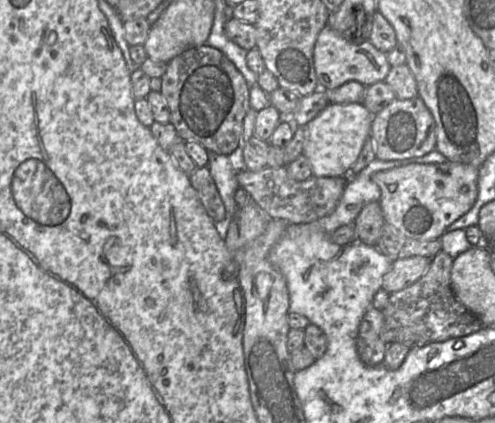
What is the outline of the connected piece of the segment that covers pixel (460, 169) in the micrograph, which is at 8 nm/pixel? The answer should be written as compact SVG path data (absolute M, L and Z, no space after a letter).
M446 161L437 164L413 163L372 175L381 190L380 206L385 222L403 236L416 240L440 239L449 225L466 214L477 195L479 168Z

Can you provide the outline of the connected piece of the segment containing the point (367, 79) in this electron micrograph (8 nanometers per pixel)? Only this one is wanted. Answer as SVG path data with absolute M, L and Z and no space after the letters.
M328 24L319 33L313 51L313 62L319 89L332 90L349 81L370 86L384 81L391 66L387 53L375 48L368 40L355 44L333 30Z

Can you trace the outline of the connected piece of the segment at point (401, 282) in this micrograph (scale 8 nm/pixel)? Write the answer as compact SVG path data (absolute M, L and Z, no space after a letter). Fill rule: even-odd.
M412 256L393 261L383 276L382 289L392 294L412 285L427 271L432 258Z

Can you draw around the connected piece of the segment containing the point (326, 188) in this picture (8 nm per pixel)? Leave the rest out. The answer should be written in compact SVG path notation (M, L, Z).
M268 166L258 172L240 169L236 173L236 179L239 187L246 190L272 219L283 219L289 223L311 223L331 214L348 182L345 176L317 177L314 175L304 181L295 181L288 176L286 167L270 168Z

